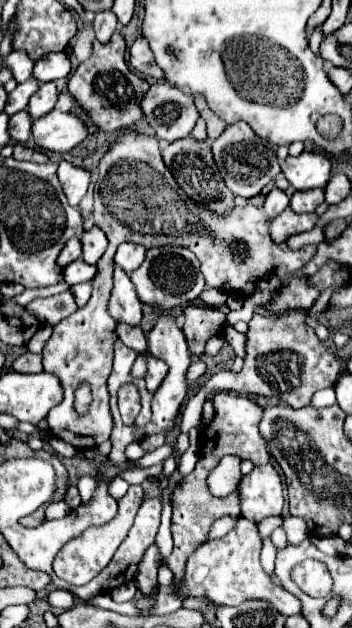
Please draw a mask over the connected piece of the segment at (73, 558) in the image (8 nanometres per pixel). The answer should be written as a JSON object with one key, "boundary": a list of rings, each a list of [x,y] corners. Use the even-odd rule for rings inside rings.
{"boundary":[[[129,487],[125,497],[119,499],[119,513],[109,525],[94,526],[85,530],[80,536],[75,537],[57,553],[53,569],[57,577],[65,579],[71,585],[85,585],[89,583],[101,569],[104,569],[112,559],[119,543],[125,539],[127,529],[131,529],[131,523],[143,503],[143,489],[141,487]]]}

